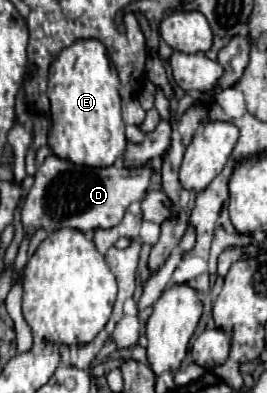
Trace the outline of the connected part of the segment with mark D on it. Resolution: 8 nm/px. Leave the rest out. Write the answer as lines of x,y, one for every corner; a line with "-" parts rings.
50,154
44,164
34,174
34,186
30,188
26,202
22,206
22,226
28,238
42,226
44,230
60,230
60,228
74,228
80,232
98,230
98,228
112,228
116,226
126,208
142,200
152,178
152,168
144,166
138,170
128,170
124,166
108,166
108,168
88,168
76,166
68,160
62,160

